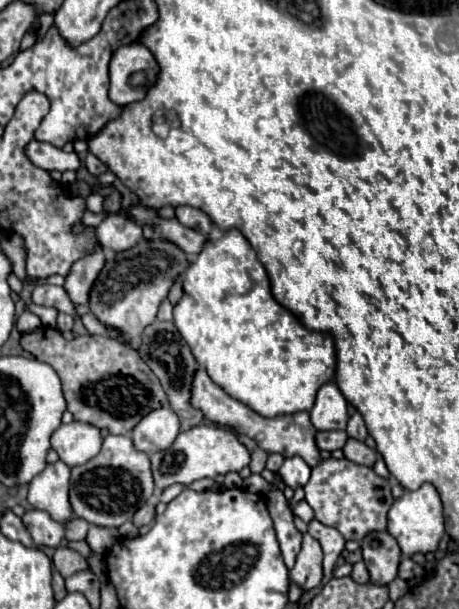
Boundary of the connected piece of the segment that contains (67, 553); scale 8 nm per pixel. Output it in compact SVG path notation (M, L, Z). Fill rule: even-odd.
M59 546L59 548L55 550L55 554L53 554L53 564L55 564L55 568L59 570L59 574L61 574L63 578L67 578L67 576L71 576L71 574L75 574L75 572L87 570L87 560L85 560L79 552L75 552L75 550L67 548L67 546Z

